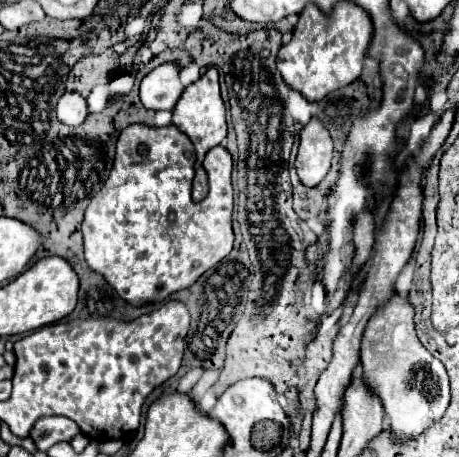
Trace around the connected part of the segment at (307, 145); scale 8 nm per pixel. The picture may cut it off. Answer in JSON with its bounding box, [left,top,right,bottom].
[296,118,332,186]

